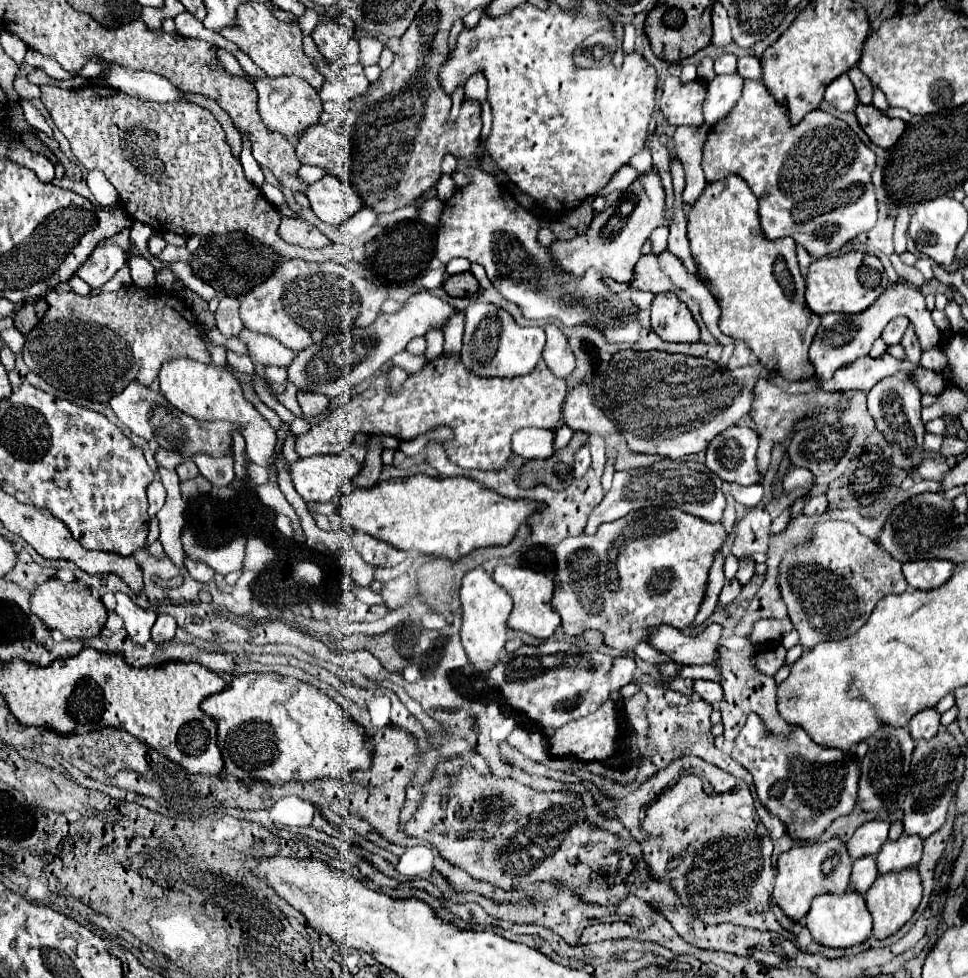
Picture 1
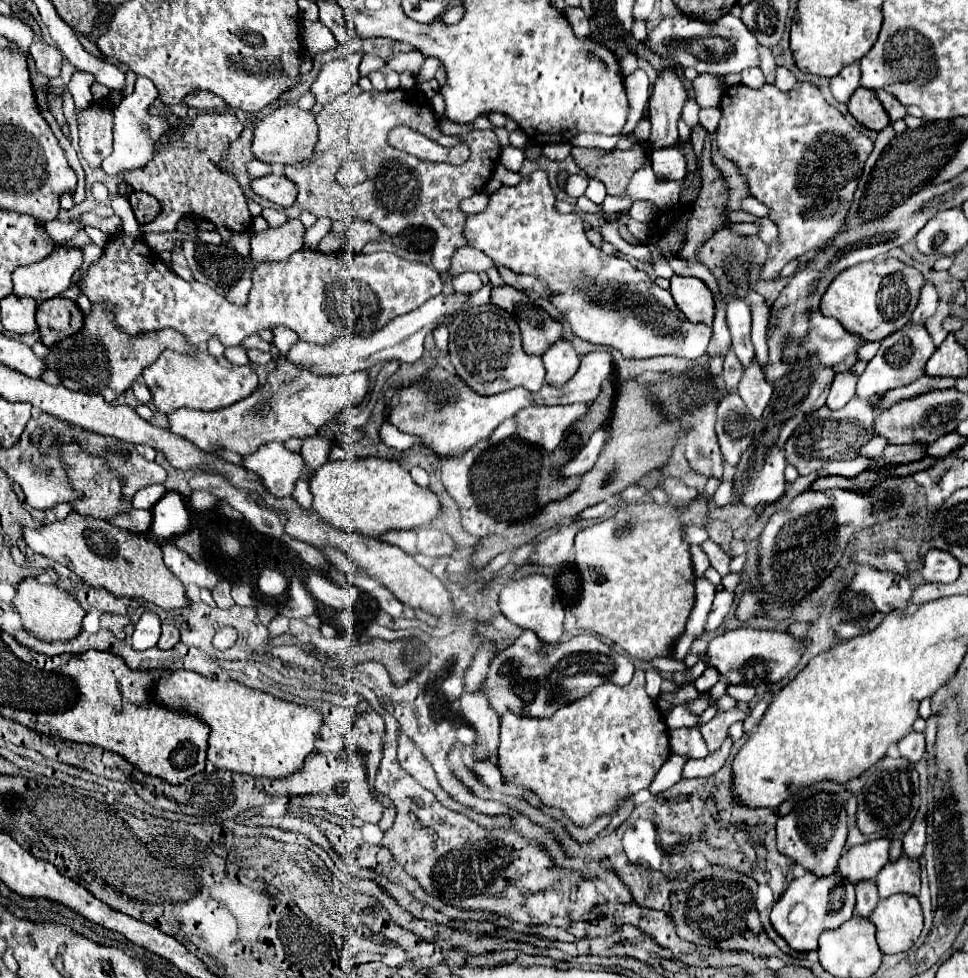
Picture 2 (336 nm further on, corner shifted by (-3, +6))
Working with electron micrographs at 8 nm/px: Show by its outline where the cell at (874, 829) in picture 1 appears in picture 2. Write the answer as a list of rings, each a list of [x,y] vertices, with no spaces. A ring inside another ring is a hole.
[[[879,838],[847,850],[839,860],[839,872],[851,884],[875,880],[879,870],[889,862],[889,840]]]

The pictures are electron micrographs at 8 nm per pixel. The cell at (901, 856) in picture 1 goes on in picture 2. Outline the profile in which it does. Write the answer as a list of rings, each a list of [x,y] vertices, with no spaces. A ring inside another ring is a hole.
[[[901,856],[897,862],[885,864],[875,880],[879,888],[879,898],[889,898],[893,894],[917,896],[919,892],[919,864],[917,860]]]

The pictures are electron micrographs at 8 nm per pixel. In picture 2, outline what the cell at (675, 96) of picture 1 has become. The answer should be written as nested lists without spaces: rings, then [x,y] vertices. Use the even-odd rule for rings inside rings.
[[[703,108],[703,110],[699,112],[699,124],[701,124],[707,132],[715,132],[715,130],[717,130],[719,118],[721,118],[721,112],[719,112],[717,108]]]

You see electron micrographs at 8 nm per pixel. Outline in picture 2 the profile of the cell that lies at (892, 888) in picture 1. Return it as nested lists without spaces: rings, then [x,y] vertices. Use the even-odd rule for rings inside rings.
[[[895,894],[881,900],[869,920],[877,928],[877,944],[883,954],[907,952],[923,930],[919,900],[907,894]]]

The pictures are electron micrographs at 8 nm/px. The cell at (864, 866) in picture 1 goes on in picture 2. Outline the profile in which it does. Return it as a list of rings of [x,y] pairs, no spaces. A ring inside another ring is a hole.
[[[859,882],[857,884],[857,906],[855,906],[857,916],[867,918],[877,906],[877,902],[879,902],[877,886],[873,882]]]

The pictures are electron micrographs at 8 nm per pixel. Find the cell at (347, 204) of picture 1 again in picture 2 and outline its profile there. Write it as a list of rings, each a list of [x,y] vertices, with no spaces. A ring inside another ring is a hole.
[[[267,174],[263,178],[255,178],[251,180],[251,190],[261,196],[267,198],[269,202],[281,206],[281,208],[289,208],[295,204],[297,198],[297,188],[295,184],[289,182],[289,178],[285,178],[283,174]]]

